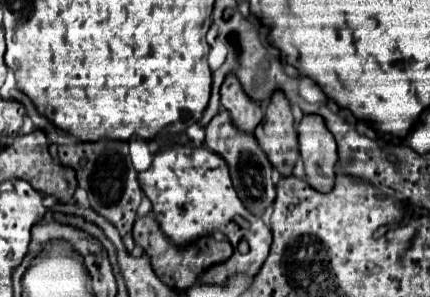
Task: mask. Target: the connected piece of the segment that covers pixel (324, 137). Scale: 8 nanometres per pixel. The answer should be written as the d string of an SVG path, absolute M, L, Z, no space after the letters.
M305 115L299 125L299 149L307 183L319 193L329 193L335 185L337 145L319 115Z

